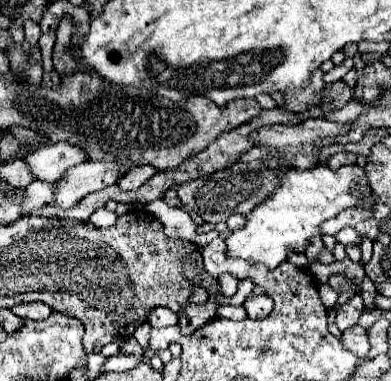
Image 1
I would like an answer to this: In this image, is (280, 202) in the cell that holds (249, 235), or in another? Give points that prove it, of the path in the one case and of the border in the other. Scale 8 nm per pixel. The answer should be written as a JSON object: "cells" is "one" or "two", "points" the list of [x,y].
{"cells":"one","points":[[269,222]]}

